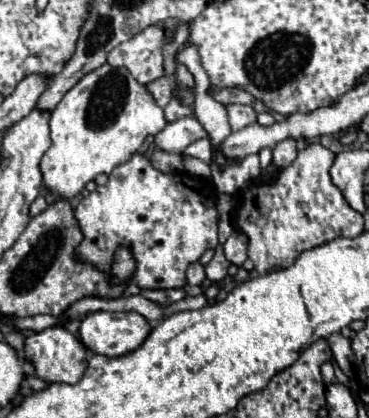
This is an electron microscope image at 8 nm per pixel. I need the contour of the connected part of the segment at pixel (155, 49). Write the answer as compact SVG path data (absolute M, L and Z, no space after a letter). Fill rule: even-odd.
M150 25L130 41L112 49L108 53L108 63L126 67L140 85L146 85L164 75L164 43L166 31L160 25Z

